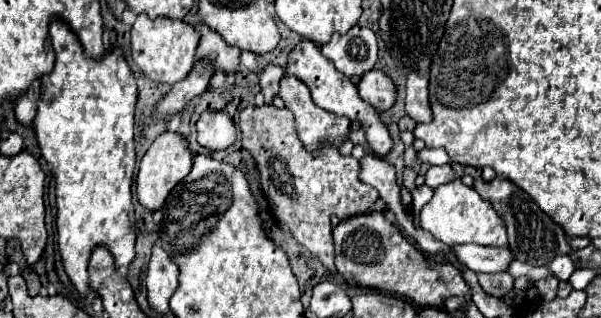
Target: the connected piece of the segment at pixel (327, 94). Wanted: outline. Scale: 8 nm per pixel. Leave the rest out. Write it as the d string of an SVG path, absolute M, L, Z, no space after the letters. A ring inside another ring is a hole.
M311 41L299 43L299 45L291 51L291 55L289 55L289 65L287 65L285 73L299 77L299 79L311 89L313 101L315 101L321 109L327 109L327 111L331 111L331 113L335 113L335 115L347 117L351 123L357 121L357 123L361 125L361 129L365 131L369 149L371 149L373 153L377 153L379 157L389 155L389 151L393 149L393 139L391 139L389 129L387 129L387 125L383 123L379 111L377 111L375 107L371 107L369 103L365 103L365 101L359 97L359 91L357 91L357 87L351 83L351 79L345 77L341 71L335 69L335 65L321 53L321 47L317 47L317 45L311 43Z

